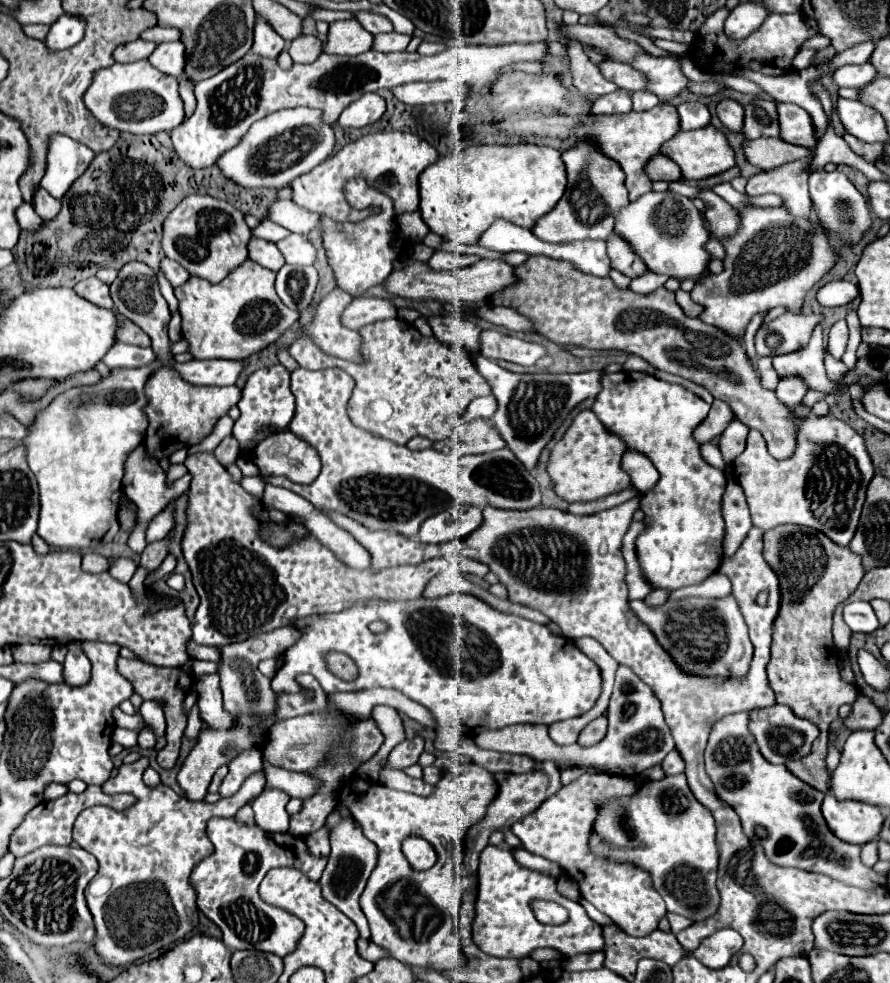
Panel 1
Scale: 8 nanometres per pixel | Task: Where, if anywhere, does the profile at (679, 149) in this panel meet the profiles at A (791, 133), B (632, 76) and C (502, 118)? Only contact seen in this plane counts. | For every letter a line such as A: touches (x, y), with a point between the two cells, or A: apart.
A: apart
B: apart
C: touches (669, 139)

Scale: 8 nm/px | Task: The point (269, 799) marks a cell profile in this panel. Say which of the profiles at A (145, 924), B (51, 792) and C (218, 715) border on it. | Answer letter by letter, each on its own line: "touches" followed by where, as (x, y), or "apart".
A: touches (257, 796)
B: apart
C: apart

